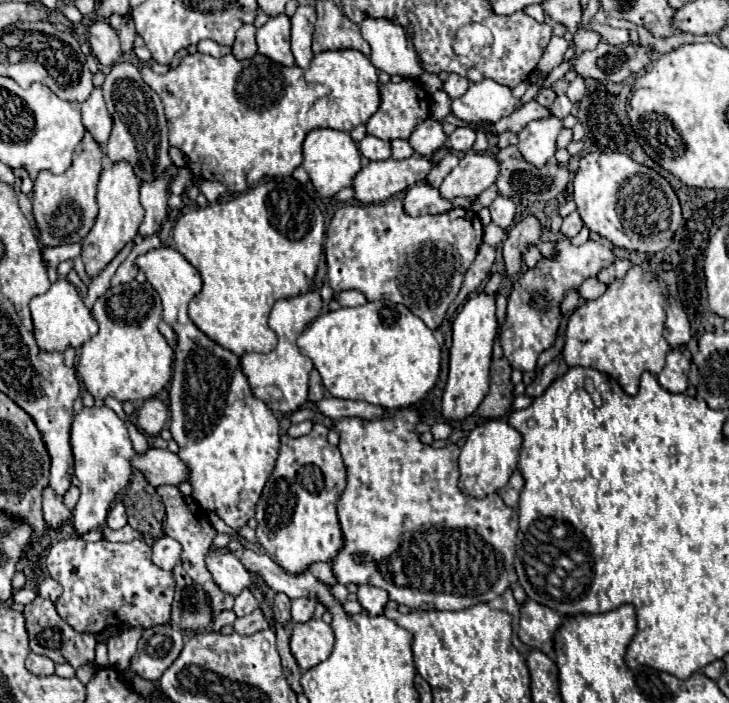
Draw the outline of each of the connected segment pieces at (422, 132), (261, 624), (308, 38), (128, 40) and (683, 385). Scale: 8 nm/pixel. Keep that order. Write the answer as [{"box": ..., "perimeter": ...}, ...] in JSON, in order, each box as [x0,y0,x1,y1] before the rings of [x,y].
[{"box":[408,118,446,156],"perimeter":[[[426,118],[424,122],[416,124],[416,128],[412,130],[410,138],[408,138],[410,146],[422,154],[422,156],[430,156],[434,152],[438,152],[444,142],[446,142],[446,134],[442,130],[442,124],[438,120]]]},{"box":[232,608,268,634],"perimeter":[[[256,608],[252,614],[236,618],[236,622],[232,626],[234,626],[234,632],[238,632],[238,634],[254,634],[254,632],[268,628],[268,622],[266,622],[262,610]]]},{"box":[290,6,316,68],"perimeter":[[[298,6],[294,16],[290,18],[292,22],[292,38],[290,38],[290,48],[296,58],[296,66],[308,68],[312,62],[312,32],[314,32],[314,22],[316,14],[312,12],[310,6]]]},{"box":[120,14,136,52],"perimeter":[[[126,14],[126,16],[122,18],[122,26],[120,26],[120,42],[122,42],[122,50],[124,50],[124,52],[130,52],[130,50],[132,50],[134,38],[136,38],[134,22],[132,22],[130,14]]]},{"box":[658,350,691,392],"perimeter":[[[670,350],[666,356],[666,366],[658,374],[660,386],[670,392],[686,392],[690,365],[691,361],[684,356],[682,350]]]}]

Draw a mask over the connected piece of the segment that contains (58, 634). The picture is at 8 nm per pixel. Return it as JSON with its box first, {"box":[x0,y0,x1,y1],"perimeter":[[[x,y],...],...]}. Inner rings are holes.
{"box":[24,596,96,668],"perimeter":[[[36,596],[26,608],[24,608],[24,618],[26,618],[26,632],[30,638],[30,650],[42,656],[48,656],[54,664],[72,664],[74,668],[84,666],[84,664],[92,664],[94,662],[94,646],[96,646],[96,636],[94,634],[78,634],[72,626],[64,624],[64,620],[60,620],[54,602],[46,600],[42,596]]]}

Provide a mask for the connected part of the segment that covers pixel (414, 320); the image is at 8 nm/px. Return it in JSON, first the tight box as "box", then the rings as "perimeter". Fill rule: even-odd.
{"box":[298,300,440,410],"perimeter":[[[390,300],[320,314],[300,334],[298,348],[314,362],[332,396],[364,400],[386,410],[424,400],[436,386],[440,372],[440,344],[434,332],[404,304]]]}

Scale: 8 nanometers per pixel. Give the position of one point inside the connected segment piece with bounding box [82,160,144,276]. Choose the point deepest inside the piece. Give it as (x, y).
(120, 214)

